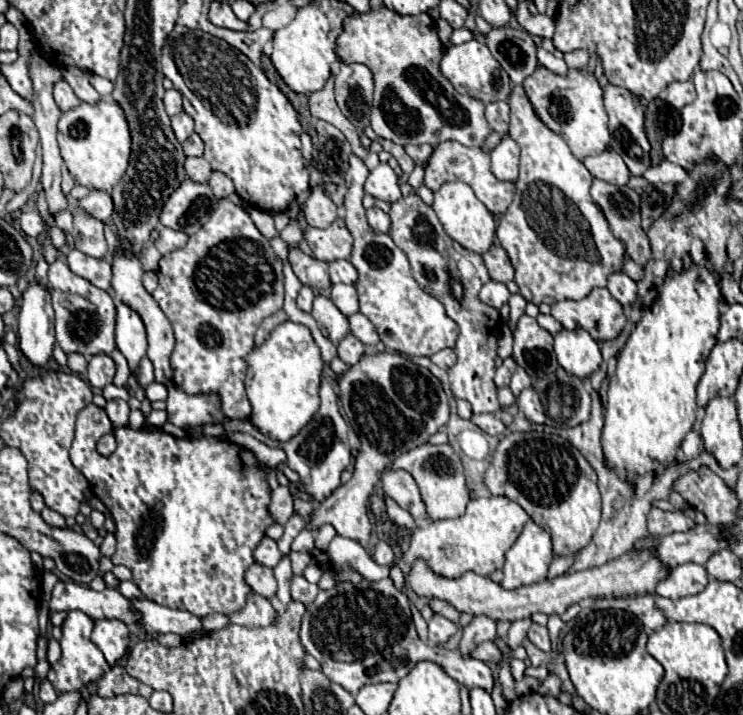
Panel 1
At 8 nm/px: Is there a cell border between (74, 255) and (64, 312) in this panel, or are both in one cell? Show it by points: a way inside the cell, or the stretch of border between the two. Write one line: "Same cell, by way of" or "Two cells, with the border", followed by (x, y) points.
Two cells, with the border (64, 258), (73, 274), (81, 276), (81, 278), (91, 282), (93, 286), (113, 294)

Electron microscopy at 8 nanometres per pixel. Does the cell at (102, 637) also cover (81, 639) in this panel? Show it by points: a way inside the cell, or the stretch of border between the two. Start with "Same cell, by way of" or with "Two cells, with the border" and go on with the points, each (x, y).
Two cells, with the border (94, 621), (91, 640), (101, 650), (102, 655), (110, 666)

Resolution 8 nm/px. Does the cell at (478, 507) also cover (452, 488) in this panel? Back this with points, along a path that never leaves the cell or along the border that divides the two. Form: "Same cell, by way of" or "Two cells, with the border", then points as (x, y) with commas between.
Two cells, with the border (429, 520), (457, 519), (463, 516), (472, 495)

